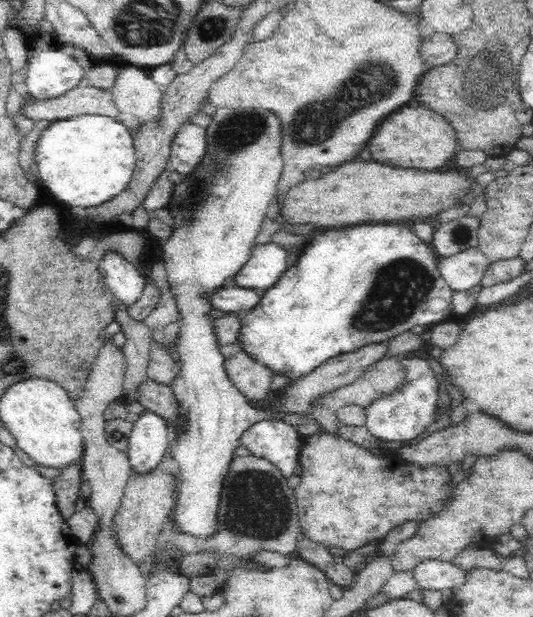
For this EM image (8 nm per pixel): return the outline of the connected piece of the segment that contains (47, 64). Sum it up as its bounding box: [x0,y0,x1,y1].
[25,45,85,99]

